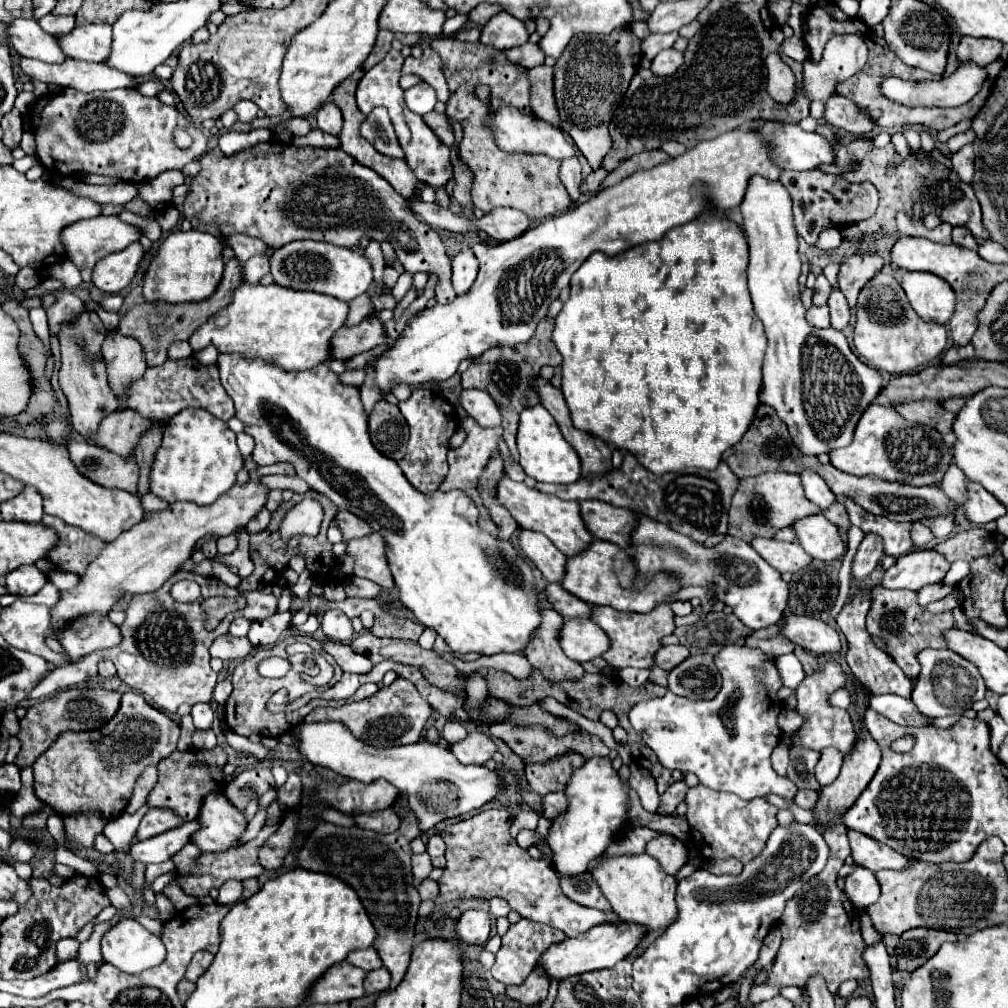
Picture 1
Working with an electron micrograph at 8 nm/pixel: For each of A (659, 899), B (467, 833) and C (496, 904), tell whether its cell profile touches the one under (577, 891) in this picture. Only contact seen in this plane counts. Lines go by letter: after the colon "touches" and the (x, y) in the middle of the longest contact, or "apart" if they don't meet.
A: touches (600, 890)
B: touches (576, 901)
C: apart

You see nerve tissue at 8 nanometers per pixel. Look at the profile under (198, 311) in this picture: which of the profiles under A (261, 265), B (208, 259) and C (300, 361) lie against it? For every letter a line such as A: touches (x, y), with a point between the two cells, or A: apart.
A: touches (240, 271)
B: touches (203, 299)
C: touches (216, 312)

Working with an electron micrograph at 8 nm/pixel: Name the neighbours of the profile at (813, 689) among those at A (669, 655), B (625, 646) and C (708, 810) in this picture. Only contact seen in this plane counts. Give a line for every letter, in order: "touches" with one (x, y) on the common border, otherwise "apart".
A: apart
B: apart
C: apart

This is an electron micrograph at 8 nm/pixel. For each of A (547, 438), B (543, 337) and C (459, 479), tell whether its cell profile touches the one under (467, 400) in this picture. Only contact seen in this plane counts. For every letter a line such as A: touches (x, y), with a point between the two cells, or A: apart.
A: apart
B: touches (491, 398)
C: touches (483, 425)

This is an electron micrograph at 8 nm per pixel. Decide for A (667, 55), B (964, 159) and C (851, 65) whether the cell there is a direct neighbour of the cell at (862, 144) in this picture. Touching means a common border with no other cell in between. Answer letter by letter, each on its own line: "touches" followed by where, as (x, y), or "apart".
A: apart
B: touches (956, 172)
C: apart

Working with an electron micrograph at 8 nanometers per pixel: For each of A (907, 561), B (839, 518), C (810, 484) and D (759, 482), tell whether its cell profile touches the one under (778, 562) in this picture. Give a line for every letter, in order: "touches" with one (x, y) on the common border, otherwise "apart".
A: apart
B: apart
C: apart
D: touches (760, 536)

